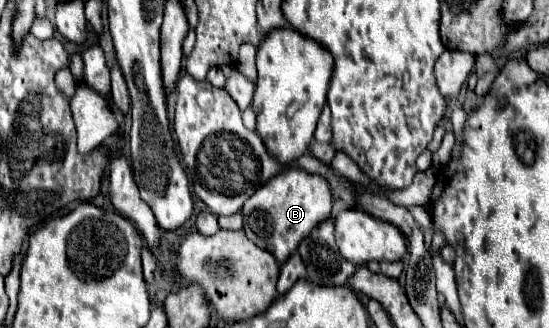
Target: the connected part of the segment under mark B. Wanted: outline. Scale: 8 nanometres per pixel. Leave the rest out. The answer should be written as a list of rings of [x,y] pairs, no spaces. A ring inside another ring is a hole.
[[[284,168],[280,170],[264,188],[258,188],[242,208],[244,232],[256,246],[272,252],[272,256],[284,264],[288,256],[298,248],[300,240],[308,232],[332,216],[332,190],[330,184],[302,168]]]

